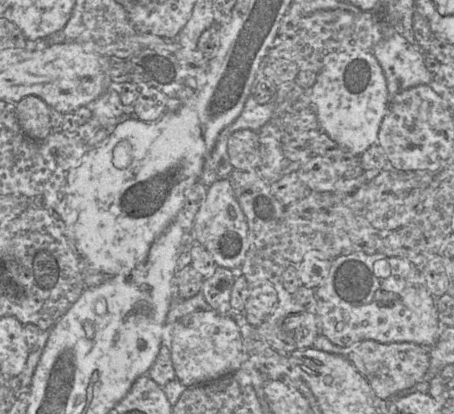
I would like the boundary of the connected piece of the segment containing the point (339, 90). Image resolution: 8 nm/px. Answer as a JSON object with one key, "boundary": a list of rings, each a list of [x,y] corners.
{"boundary":[[[344,51],[329,58],[317,74],[314,85],[310,88],[309,99],[314,107],[320,128],[339,146],[352,154],[360,156],[378,141],[381,122],[386,114],[390,97],[387,82],[375,55],[371,51]]]}

